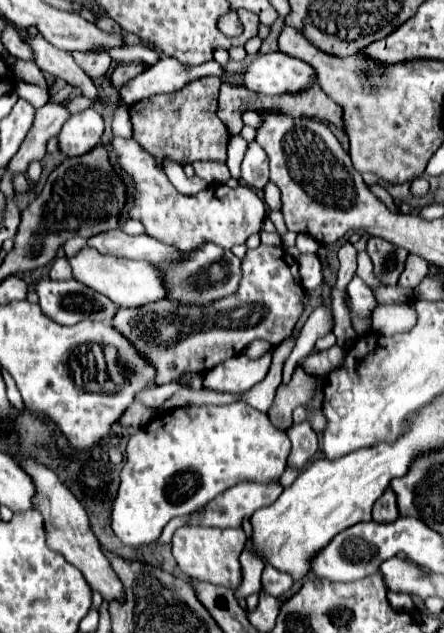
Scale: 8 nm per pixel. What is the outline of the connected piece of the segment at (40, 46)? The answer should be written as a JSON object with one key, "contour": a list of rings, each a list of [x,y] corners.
{"contour":[[[17,29],[19,35],[33,47],[35,53],[35,63],[41,71],[51,73],[57,79],[65,79],[69,85],[75,85],[81,89],[81,93],[93,101],[99,101],[97,97],[97,89],[93,85],[93,81],[87,77],[87,73],[83,73],[83,69],[73,61],[73,55],[67,51],[59,51],[55,47],[51,47],[41,35],[35,35],[29,39],[27,31]]]}

